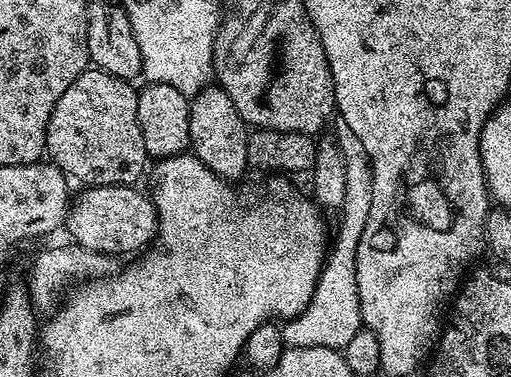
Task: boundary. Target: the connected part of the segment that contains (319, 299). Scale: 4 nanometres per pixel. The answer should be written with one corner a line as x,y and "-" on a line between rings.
337,121
335,125
334,137
346,164
344,204
338,211
340,231
334,234
334,241
327,251
324,266
320,269
320,279
314,288
314,296
310,296
310,304
297,318
289,318
283,323
282,340
285,347
330,348
343,351
362,329
356,283
356,257
358,242
362,240
362,228
366,228
366,220
370,216
370,200
374,196
374,176
372,161
370,156
366,156
366,148
362,148
358,136
354,136
353,130
345,122

